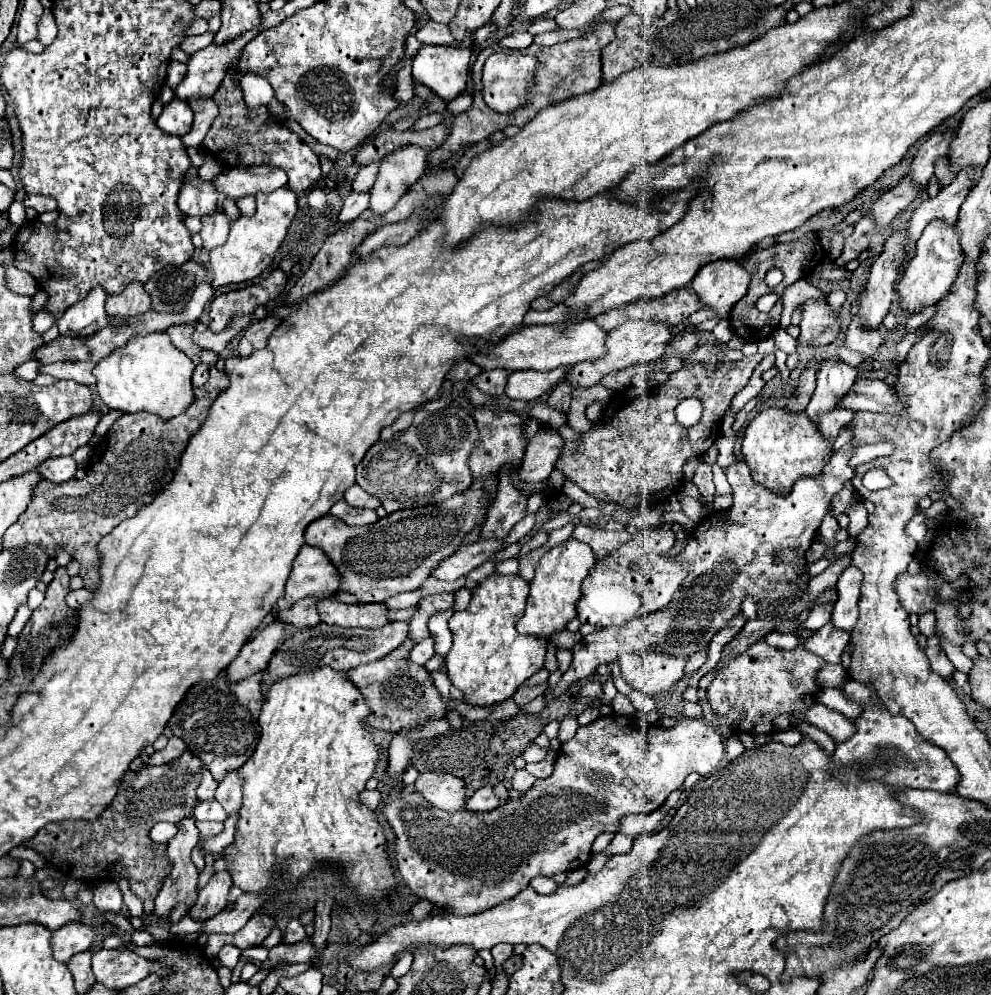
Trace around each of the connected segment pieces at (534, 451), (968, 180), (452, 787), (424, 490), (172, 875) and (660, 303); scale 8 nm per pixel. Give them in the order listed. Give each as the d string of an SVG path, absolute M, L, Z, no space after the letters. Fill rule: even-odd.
M539 430L527 444L523 464L517 470L519 482L539 484L553 472L557 462L557 454L561 452L561 436L553 434L553 430Z
M963 168L957 174L957 178L949 186L945 186L935 198L927 198L915 208L911 222L909 222L909 232L907 232L907 238L909 238L907 252L915 248L915 242L919 240L923 228L933 218L941 218L945 222L957 220L959 208L967 196L967 192L973 186L973 180L975 180L975 168Z
M421 772L415 790L435 808L453 812L465 806L465 784L461 778L443 772Z
M447 406L437 412L427 412L421 408L415 412L413 424L407 430L397 432L391 440L375 442L367 450L363 460L355 466L357 486L361 486L367 494L375 496L387 512L439 504L455 494L469 490L469 486L473 484L473 474L471 474L467 462L469 462L469 454L477 440L479 440L477 424L465 408Z
M183 818L177 822L177 828L179 832L167 842L167 860L169 860L169 868L167 868L167 876L165 876L165 882L155 898L155 914L161 916L161 918L167 918L169 912L179 904L179 902L187 902L187 906L191 908L193 902L195 902L195 888L197 888L197 868L193 866L191 862L191 850L195 848L197 844L197 838L199 838L199 830L195 826L195 818Z
M681 288L669 292L665 298L653 302L633 302L633 306L621 306L621 310L611 310L609 314L601 314L601 318L593 318L593 320L601 322L605 330L613 330L615 326L619 326L629 318L657 318L659 322L681 324L683 318L689 318L701 306L703 304L697 292Z

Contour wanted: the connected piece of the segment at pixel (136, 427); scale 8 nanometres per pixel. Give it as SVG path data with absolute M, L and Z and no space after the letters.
M211 370L209 382L195 388L195 400L177 418L163 420L157 414L137 412L121 416L99 444L93 448L91 464L83 480L67 480L61 484L41 480L33 492L29 510L7 530L3 548L19 548L27 542L37 542L55 556L55 546L63 544L65 550L81 564L81 578L87 590L99 588L101 556L97 550L99 540L109 534L127 516L135 516L143 506L151 504L171 480L179 466L179 458L189 438L201 428L209 416L209 408L227 386L227 374Z

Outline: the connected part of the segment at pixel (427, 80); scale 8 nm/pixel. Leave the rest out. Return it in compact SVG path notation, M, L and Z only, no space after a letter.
M495 22L479 28L476 33L476 39L473 46L467 48L447 48L447 46L421 46L419 52L413 58L413 78L425 86L429 86L433 90L433 94L441 96L445 102L457 98L463 90L465 90L465 82L467 82L467 74L469 74L469 60L473 54L473 48L479 46L483 41L487 40L493 33L497 31Z

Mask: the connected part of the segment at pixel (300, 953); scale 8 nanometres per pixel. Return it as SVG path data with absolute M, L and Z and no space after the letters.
M307 936L305 940L297 942L297 944L279 944L275 948L269 950L269 958L267 962L261 964L261 968L271 968L277 962L285 960L285 962L311 962L315 958L317 950L313 946L311 936Z

